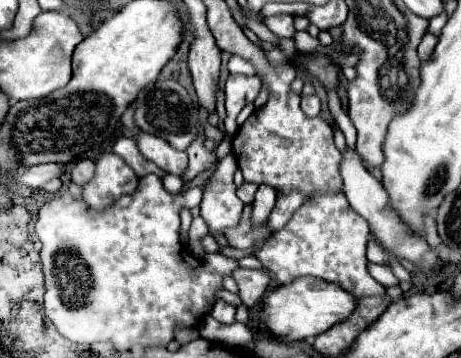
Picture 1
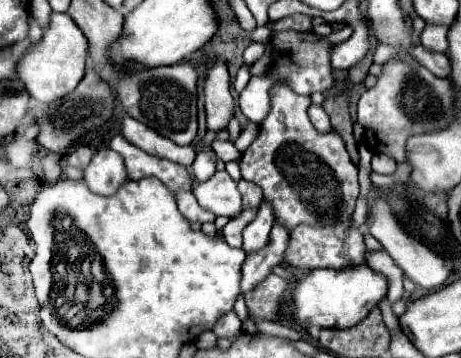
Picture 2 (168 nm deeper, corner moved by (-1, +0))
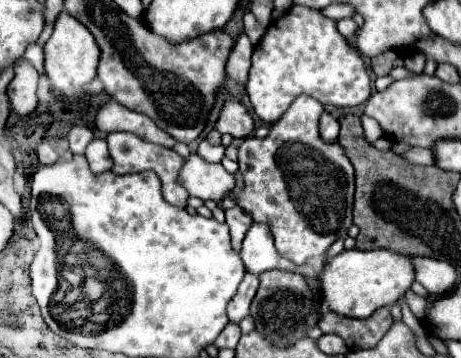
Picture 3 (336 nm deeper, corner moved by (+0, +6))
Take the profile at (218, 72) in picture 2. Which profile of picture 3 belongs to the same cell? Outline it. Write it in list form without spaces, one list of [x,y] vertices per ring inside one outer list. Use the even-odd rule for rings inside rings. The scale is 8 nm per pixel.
[[[229,99],[219,115],[215,129],[219,133],[229,133],[235,139],[247,139],[255,131],[255,125],[253,125],[253,119],[247,113],[247,109],[239,101]]]

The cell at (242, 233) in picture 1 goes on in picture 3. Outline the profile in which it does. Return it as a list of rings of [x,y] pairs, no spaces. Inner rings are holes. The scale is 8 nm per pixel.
[[[233,207],[233,209],[225,211],[225,215],[227,215],[227,225],[229,225],[229,229],[231,229],[231,245],[233,245],[233,249],[239,253],[241,241],[243,241],[245,233],[247,233],[247,229],[251,227],[253,221],[251,221],[251,217],[249,217],[241,207]]]

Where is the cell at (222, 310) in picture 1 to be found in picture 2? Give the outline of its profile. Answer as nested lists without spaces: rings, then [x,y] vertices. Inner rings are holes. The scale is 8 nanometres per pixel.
[[[228,311],[226,315],[222,315],[218,319],[218,323],[214,325],[212,331],[216,333],[216,337],[234,337],[234,335],[238,335],[242,331],[238,315],[234,311]]]

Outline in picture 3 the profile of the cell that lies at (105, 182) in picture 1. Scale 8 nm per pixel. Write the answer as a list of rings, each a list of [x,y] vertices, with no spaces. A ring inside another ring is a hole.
[[[93,139],[87,149],[85,149],[85,157],[89,161],[89,167],[93,173],[105,173],[111,169],[113,161],[107,149],[107,141],[105,139]]]

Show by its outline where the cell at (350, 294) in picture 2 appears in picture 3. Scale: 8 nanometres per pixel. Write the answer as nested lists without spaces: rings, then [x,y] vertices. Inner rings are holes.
[[[389,249],[343,251],[323,267],[321,275],[323,295],[329,307],[339,315],[355,319],[367,319],[371,313],[375,313],[375,309],[395,305],[411,289],[413,281],[415,267],[411,265],[411,257]]]

